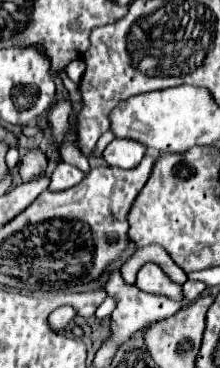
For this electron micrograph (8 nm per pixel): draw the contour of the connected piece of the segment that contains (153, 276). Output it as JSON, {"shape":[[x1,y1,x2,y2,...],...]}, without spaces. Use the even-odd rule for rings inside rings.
{"shape":[[146,262,140,270,138,270,138,280,136,286,144,292,152,292,152,294,166,294,166,296,174,296,174,298,182,298,182,286,174,284,162,270,158,264,154,262]]}

